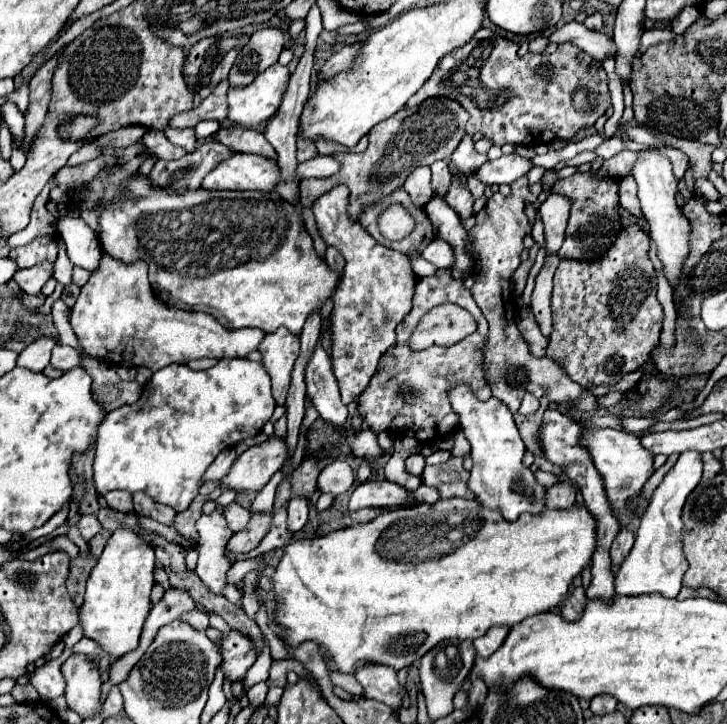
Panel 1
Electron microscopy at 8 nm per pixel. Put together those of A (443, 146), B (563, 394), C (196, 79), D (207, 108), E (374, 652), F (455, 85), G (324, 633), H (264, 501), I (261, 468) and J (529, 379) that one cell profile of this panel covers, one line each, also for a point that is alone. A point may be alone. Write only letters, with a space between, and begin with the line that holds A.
A
B J
C
D
E G
F
H
I

